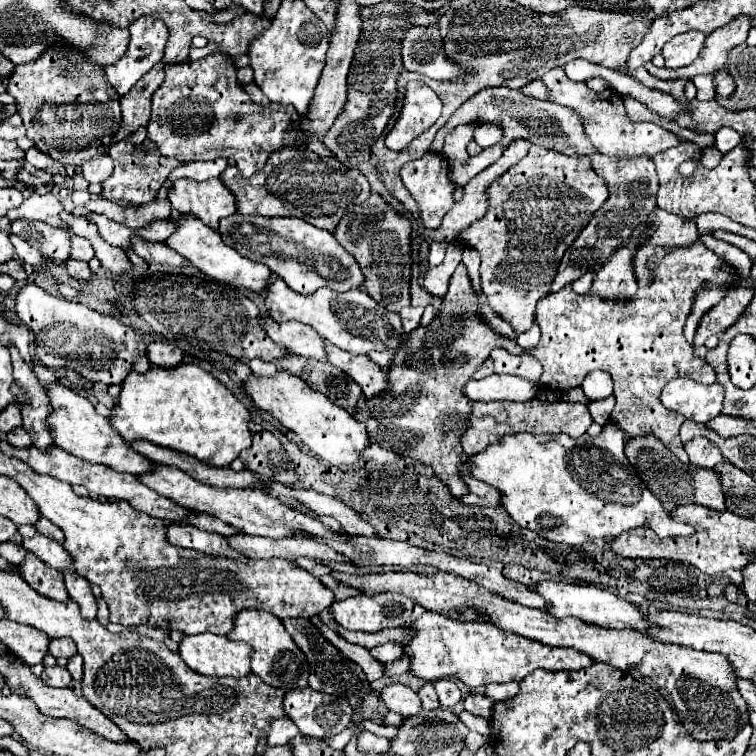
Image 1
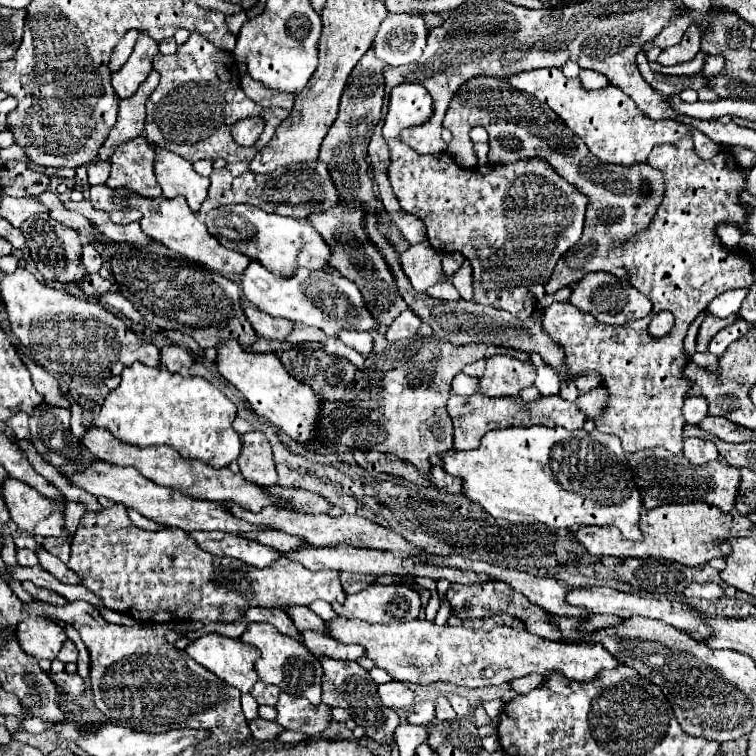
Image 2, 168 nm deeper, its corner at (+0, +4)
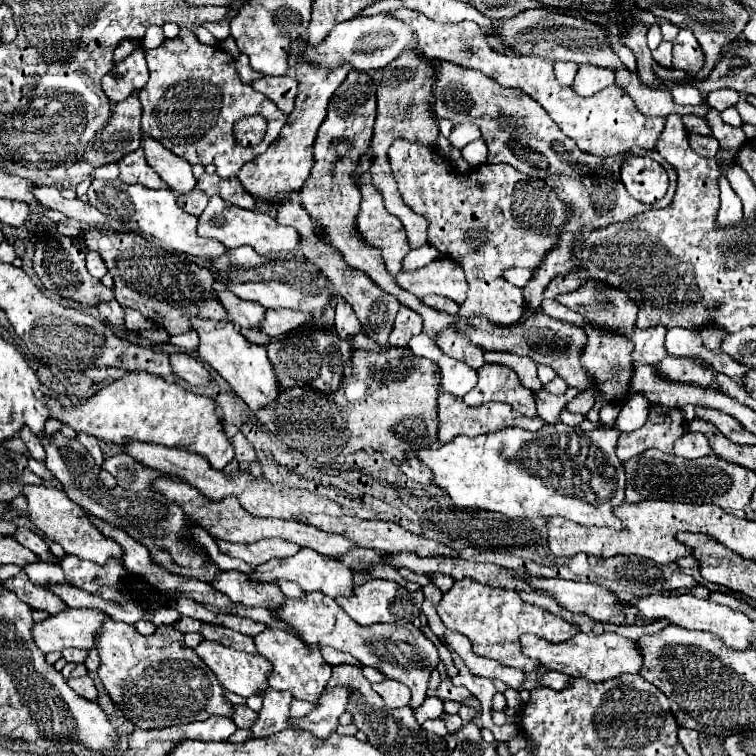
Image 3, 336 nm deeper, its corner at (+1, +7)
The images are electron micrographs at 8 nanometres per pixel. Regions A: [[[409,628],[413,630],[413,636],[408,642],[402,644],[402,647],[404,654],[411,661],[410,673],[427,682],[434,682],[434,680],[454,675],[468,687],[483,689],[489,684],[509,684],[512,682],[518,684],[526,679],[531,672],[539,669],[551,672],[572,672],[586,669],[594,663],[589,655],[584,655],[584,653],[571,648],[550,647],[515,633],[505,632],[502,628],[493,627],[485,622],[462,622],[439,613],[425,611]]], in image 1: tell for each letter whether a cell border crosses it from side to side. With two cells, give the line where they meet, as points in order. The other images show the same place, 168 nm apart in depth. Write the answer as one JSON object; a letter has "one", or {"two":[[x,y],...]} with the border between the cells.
{"A":"one"}

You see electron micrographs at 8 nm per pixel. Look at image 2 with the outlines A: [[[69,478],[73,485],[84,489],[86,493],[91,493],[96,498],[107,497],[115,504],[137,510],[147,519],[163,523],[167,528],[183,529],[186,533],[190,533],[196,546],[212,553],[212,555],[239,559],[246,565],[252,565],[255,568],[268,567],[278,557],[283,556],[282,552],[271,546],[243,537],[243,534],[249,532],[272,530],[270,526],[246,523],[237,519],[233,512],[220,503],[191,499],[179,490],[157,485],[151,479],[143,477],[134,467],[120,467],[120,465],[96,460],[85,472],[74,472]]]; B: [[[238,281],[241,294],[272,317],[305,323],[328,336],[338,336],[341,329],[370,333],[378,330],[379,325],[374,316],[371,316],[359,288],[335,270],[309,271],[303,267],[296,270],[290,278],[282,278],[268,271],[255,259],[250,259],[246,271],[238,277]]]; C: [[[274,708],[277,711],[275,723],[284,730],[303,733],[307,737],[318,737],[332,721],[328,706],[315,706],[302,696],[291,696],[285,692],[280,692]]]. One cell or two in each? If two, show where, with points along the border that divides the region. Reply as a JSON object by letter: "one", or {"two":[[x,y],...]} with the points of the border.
{"A":{"two":[[190,533],[194,530],[222,530],[242,536]]},"B":"one","C":"one"}

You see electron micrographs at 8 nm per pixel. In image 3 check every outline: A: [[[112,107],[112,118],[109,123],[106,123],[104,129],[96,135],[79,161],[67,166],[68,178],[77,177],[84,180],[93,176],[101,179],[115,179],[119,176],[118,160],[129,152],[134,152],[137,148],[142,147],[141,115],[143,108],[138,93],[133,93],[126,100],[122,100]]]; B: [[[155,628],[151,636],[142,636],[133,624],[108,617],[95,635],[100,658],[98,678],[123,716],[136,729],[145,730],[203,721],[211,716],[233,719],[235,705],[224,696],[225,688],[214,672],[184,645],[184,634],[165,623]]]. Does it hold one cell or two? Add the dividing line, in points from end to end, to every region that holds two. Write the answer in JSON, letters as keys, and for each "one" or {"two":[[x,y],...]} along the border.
{"A":{"two":[[116,163],[110,162],[98,165],[92,171],[92,175]]},"B":"one"}

